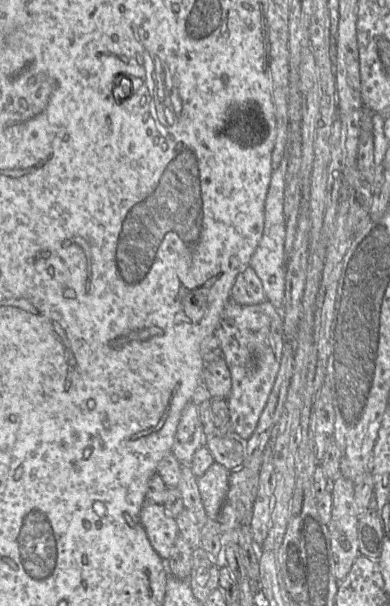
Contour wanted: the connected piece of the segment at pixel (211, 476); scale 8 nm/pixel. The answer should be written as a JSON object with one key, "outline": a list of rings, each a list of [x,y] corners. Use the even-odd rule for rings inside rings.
{"outline":[[[214,462],[197,478],[197,483],[208,518],[216,519],[228,493],[229,471]]]}

